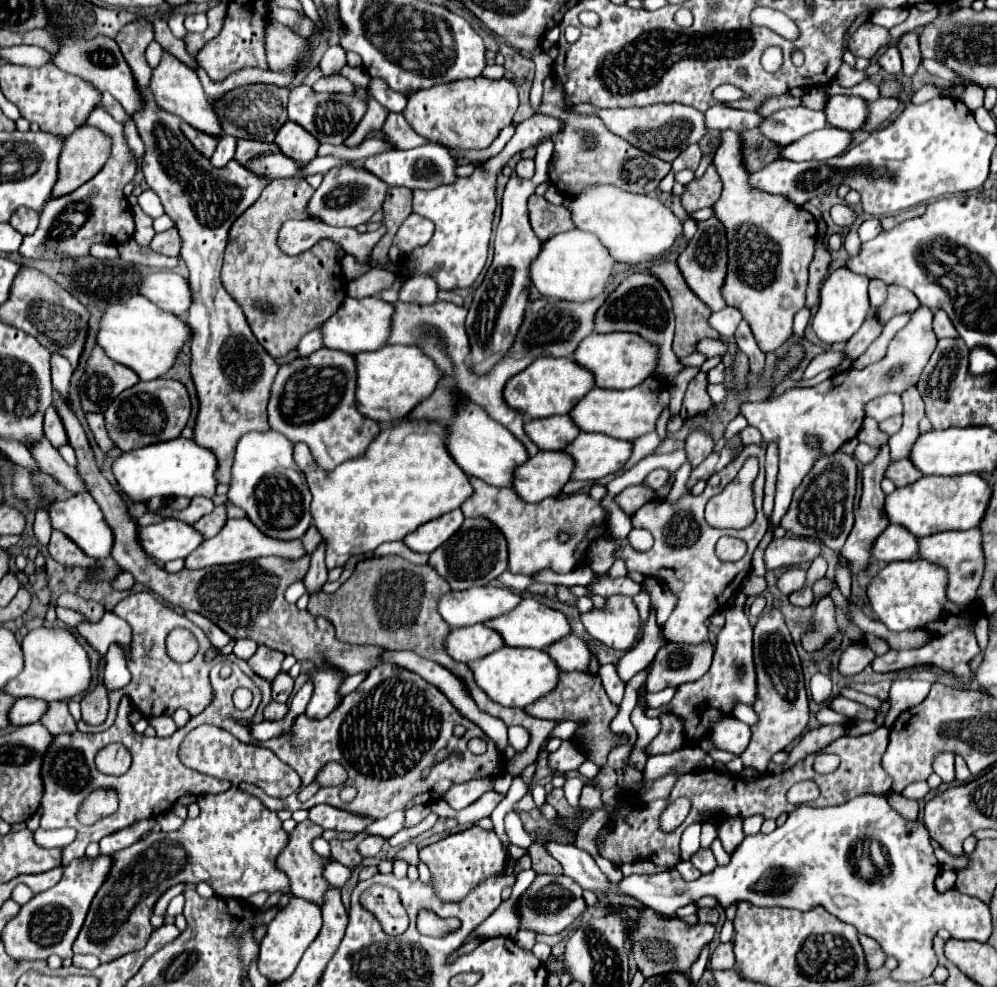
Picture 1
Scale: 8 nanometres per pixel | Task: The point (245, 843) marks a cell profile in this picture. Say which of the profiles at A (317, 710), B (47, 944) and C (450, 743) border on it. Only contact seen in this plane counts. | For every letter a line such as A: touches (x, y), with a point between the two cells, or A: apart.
A: apart
B: touches (101, 885)
C: touches (257, 798)

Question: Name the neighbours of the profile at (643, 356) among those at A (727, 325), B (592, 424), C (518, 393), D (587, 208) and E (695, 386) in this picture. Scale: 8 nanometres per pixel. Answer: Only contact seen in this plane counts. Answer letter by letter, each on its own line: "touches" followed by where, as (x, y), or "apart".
A: apart
B: touches (622, 389)
C: touches (585, 368)
D: apart
E: apart

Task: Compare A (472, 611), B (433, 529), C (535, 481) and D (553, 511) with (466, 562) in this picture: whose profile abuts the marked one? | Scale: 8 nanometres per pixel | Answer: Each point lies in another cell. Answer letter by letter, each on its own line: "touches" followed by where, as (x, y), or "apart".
A: touches (472, 585)
B: touches (448, 538)
C: apart
D: touches (498, 529)

